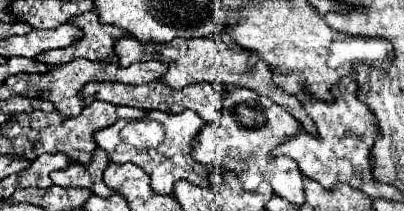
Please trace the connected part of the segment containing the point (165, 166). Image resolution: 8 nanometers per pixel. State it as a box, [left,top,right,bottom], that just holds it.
[93,111,209,195]

